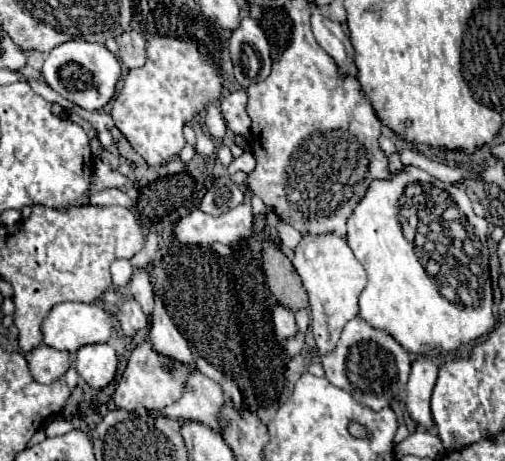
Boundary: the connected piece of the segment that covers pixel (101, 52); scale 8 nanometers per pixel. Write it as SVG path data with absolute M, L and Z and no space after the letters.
M66 41L54 47L42 67L42 77L50 85L50 89L86 111L98 111L114 97L120 73L122 67L114 53L110 53L104 45L86 41Z

